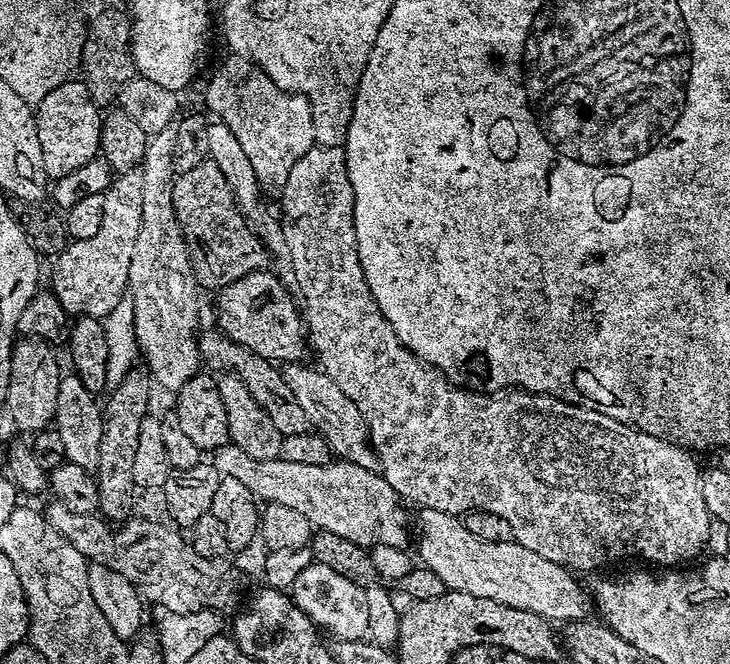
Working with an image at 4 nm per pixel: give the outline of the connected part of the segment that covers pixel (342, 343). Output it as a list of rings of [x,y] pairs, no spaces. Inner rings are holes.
[[[317,146],[311,149],[307,155],[303,156],[298,162],[298,166],[294,166],[294,170],[290,172],[290,178],[286,186],[282,190],[282,197],[284,196],[284,216],[282,212],[282,223],[284,226],[284,237],[286,238],[286,246],[290,246],[290,262],[294,270],[294,278],[296,279],[296,288],[300,296],[304,299],[304,312],[302,308],[302,320],[306,325],[306,340],[312,348],[316,351],[316,356],[320,359],[319,367],[326,373],[326,375],[336,383],[338,390],[342,390],[342,394],[346,394],[346,398],[350,398],[350,402],[354,402],[354,406],[358,406],[358,410],[362,410],[362,418],[366,422],[368,432],[371,433],[373,441],[376,446],[376,454],[378,457],[378,468],[384,476],[386,482],[393,487],[393,490],[403,498],[405,501],[413,500],[414,503],[420,504],[421,509],[429,508],[430,510],[438,510],[442,514],[450,514],[451,516],[463,517],[469,512],[489,512],[490,514],[498,514],[498,518],[506,518],[506,522],[510,522],[510,526],[514,530],[514,541],[523,546],[526,550],[530,550],[534,554],[542,554],[542,558],[546,558],[550,562],[554,562],[558,566],[569,570],[580,572],[596,572],[599,568],[608,568],[611,564],[620,564],[623,560],[641,560],[644,564],[657,564],[660,568],[668,568],[664,570],[676,570],[679,564],[688,564],[704,547],[708,544],[708,539],[712,536],[712,527],[714,521],[712,515],[708,513],[706,506],[706,498],[702,498],[702,486],[700,481],[702,479],[702,468],[699,468],[694,461],[691,460],[691,455],[685,454],[683,451],[677,450],[672,446],[665,446],[663,443],[657,442],[643,434],[637,434],[632,430],[625,430],[620,426],[609,426],[607,423],[601,422],[599,419],[587,420],[584,416],[575,416],[572,410],[564,410],[568,412],[524,412],[528,408],[529,395],[520,390],[515,393],[516,397],[513,400],[491,400],[488,396],[483,396],[480,392],[467,392],[469,389],[464,386],[453,386],[445,377],[441,376],[439,372],[425,366],[418,357],[412,355],[410,349],[402,346],[402,342],[398,338],[398,334],[394,334],[394,330],[390,326],[390,322],[386,322],[386,318],[382,314],[382,310],[378,310],[378,302],[374,302],[374,298],[370,294],[370,290],[366,286],[366,274],[362,274],[362,266],[360,259],[356,253],[356,239],[354,238],[354,190],[350,186],[350,178],[346,170],[346,162],[344,161],[344,149],[340,146]]]

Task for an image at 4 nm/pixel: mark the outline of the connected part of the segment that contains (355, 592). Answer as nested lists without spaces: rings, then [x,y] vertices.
[[[315,562],[308,564],[306,570],[302,570],[302,574],[298,574],[298,578],[292,583],[290,595],[292,603],[312,619],[317,629],[325,633],[333,632],[334,635],[340,636],[341,641],[360,642],[368,636],[370,610],[366,604],[365,589],[350,582],[350,578],[342,578],[342,574],[330,570],[330,566]]]

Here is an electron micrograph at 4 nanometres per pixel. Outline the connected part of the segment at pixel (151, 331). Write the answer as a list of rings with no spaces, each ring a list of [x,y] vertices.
[[[175,127],[167,128],[151,137],[146,146],[142,169],[142,226],[138,230],[138,242],[134,242],[134,258],[130,258],[130,278],[127,295],[134,302],[134,330],[140,347],[139,355],[148,363],[148,372],[172,394],[179,393],[184,385],[191,382],[193,376],[201,371],[200,345],[196,332],[196,311],[200,304],[196,301],[198,285],[192,277],[190,254],[184,241],[178,218],[174,214],[174,182],[177,170],[172,164],[174,154]]]

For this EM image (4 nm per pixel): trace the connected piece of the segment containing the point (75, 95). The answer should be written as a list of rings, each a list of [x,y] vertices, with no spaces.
[[[70,78],[62,86],[58,86],[42,98],[40,104],[35,105],[36,129],[38,142],[42,146],[42,166],[46,166],[46,174],[53,181],[58,181],[66,174],[74,174],[78,166],[86,166],[86,162],[97,159],[100,151],[100,122],[101,109],[92,101],[90,90],[86,90],[83,79]]]

